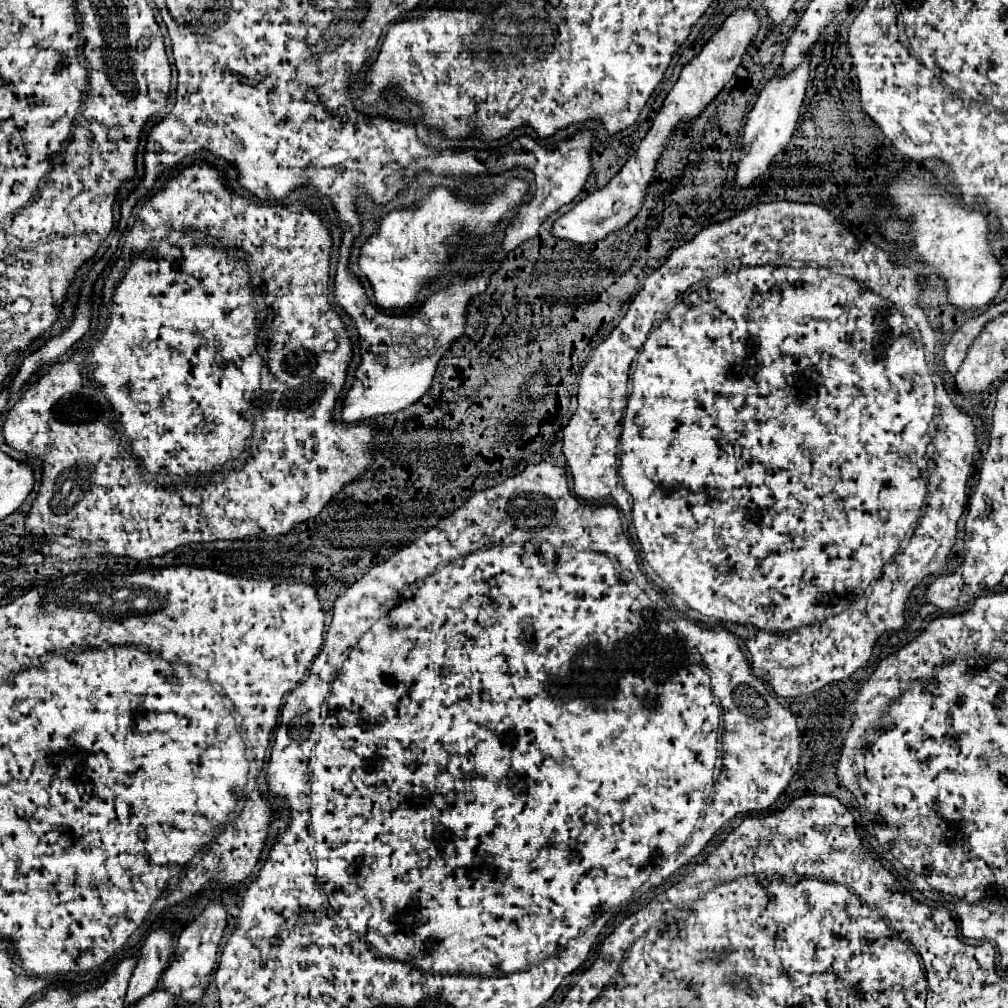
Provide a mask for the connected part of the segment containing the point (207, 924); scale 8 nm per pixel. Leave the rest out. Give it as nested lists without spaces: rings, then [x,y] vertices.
[[[212,902],[178,938],[178,946],[174,950],[174,960],[166,968],[162,976],[162,988],[168,990],[174,996],[180,996],[184,1002],[192,1004],[198,1002],[204,994],[204,990],[210,984],[212,970],[216,966],[218,958],[218,944],[226,928],[226,910],[220,902]]]

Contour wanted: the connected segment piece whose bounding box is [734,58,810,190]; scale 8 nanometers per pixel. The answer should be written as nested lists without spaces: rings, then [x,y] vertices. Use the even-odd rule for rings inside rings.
[[[810,58],[806,62],[802,62],[788,78],[778,78],[778,74],[766,84],[766,88],[760,92],[754,108],[748,114],[746,126],[744,126],[744,136],[742,136],[742,158],[738,162],[738,170],[734,176],[734,188],[742,190],[752,186],[752,182],[756,178],[760,178],[764,174],[764,170],[770,166],[772,158],[786,148],[798,114],[800,114],[800,106],[804,100],[804,92],[806,92],[806,82],[808,82],[808,68]]]

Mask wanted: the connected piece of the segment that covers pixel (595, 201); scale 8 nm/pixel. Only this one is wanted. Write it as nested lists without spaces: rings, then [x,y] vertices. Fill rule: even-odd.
[[[624,166],[602,190],[580,200],[570,212],[560,216],[554,222],[550,234],[576,244],[592,244],[604,240],[608,234],[624,228],[640,212],[646,190],[652,184],[652,178],[654,166]]]

